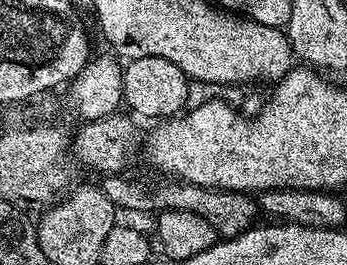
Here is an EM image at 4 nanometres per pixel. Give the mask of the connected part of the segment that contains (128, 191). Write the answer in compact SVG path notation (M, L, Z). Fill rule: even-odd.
M111 175L104 180L107 182L102 182L101 185L103 194L119 211L128 209L131 213L152 213L152 215L158 215L167 209L193 211L213 227L219 239L236 237L255 228L261 217L258 200L250 193L231 193L228 189L206 189L178 179L126 181L125 178L123 175Z

